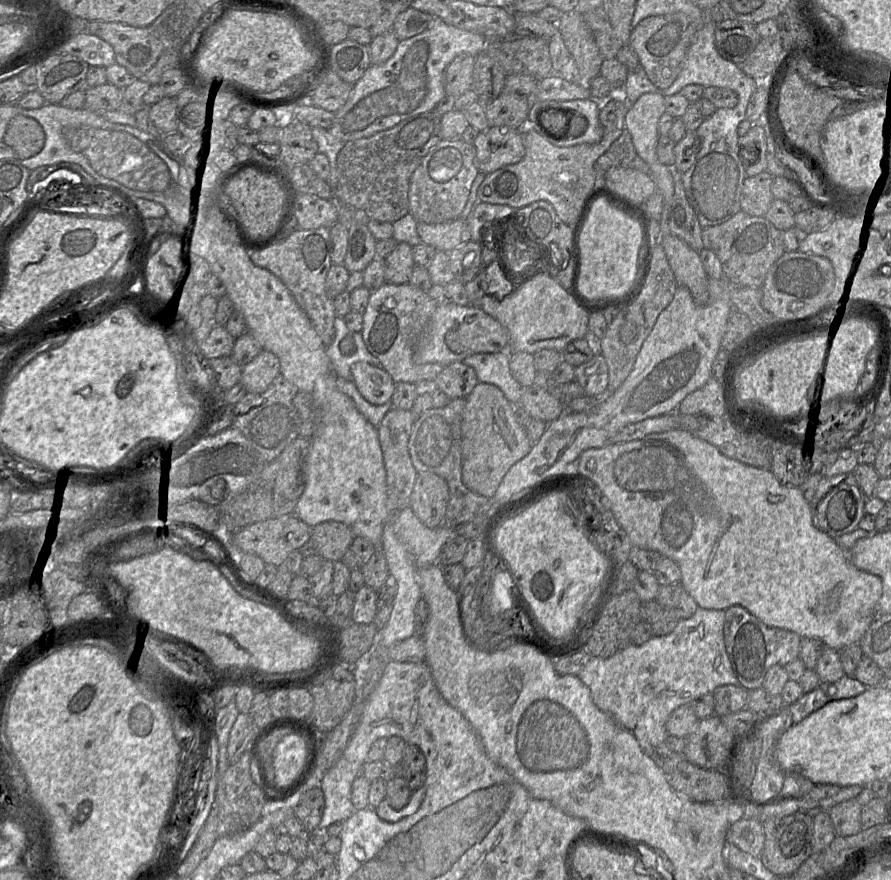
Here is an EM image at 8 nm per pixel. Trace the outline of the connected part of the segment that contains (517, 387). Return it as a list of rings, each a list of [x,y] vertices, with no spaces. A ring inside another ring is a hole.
[[[509,352],[473,354],[462,363],[475,370],[478,382],[497,386],[510,403],[520,401],[523,387],[511,374]]]

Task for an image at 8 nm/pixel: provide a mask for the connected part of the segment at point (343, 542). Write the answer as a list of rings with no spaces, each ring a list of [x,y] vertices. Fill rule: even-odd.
[[[325,521],[311,528],[317,553],[325,560],[341,561],[356,536],[344,523]]]

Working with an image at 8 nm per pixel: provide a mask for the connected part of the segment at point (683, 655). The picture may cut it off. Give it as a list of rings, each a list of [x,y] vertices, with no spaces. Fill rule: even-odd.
[[[698,607],[694,615],[680,619],[675,629],[664,636],[653,636],[642,645],[629,644],[611,657],[592,656],[577,675],[589,687],[596,706],[610,715],[621,727],[629,730],[649,757],[668,737],[666,722],[678,707],[712,694],[723,685],[739,685],[724,643],[725,610]]]

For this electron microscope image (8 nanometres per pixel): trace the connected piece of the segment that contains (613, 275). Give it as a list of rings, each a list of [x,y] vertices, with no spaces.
[[[604,198],[592,205],[579,238],[581,269],[578,289],[591,302],[623,299],[637,280],[641,229],[636,220],[611,207]]]

